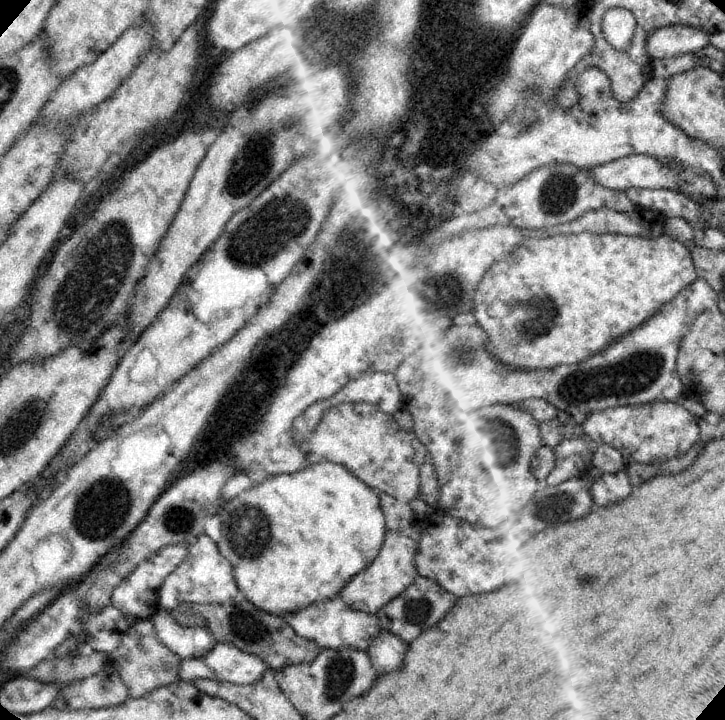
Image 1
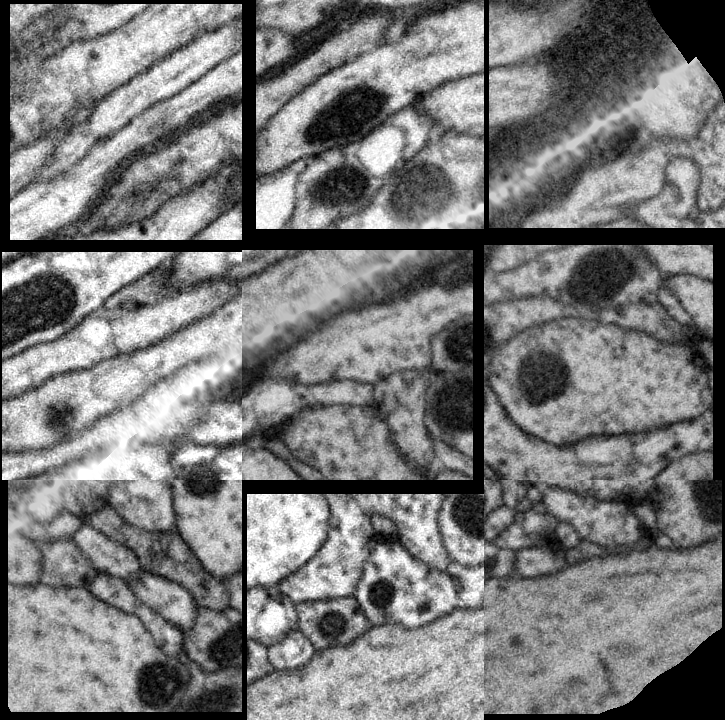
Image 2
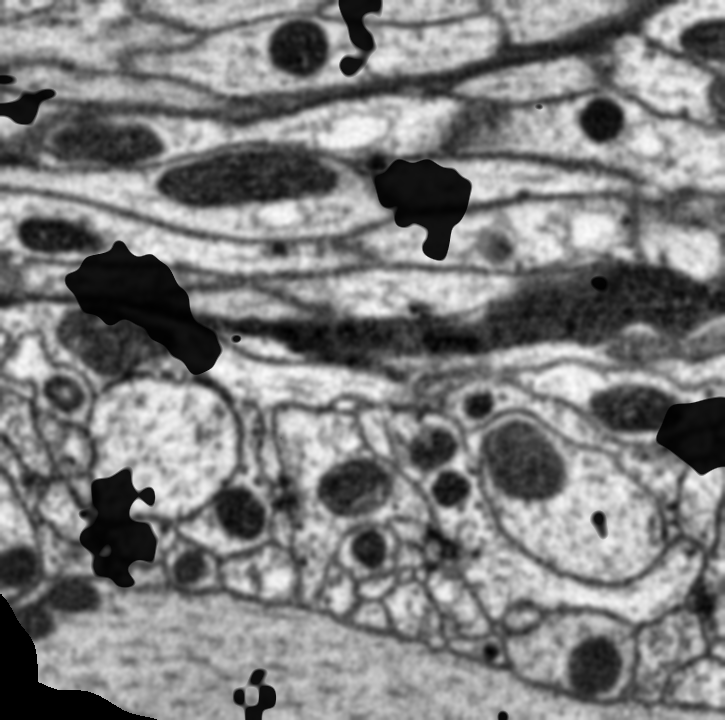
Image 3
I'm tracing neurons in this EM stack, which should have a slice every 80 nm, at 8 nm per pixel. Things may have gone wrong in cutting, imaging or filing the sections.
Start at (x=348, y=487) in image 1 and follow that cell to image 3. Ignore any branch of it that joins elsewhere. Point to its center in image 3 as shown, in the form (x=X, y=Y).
(x=163, y=449)

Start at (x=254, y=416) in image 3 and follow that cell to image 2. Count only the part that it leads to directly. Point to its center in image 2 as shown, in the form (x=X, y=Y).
(x=337, y=570)

